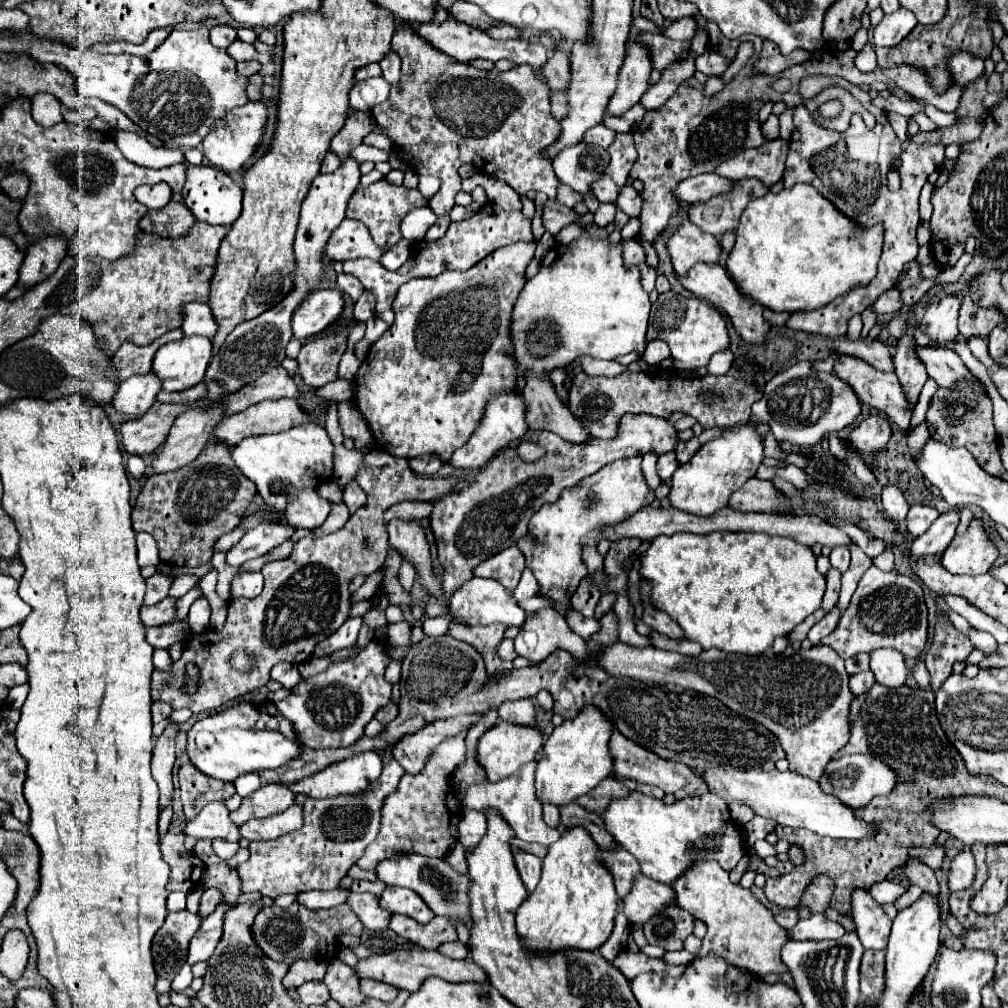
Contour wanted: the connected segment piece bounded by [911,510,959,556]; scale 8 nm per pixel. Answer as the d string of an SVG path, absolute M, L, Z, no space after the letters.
M947 510L947 512L943 512L925 534L921 534L921 536L917 536L913 540L911 552L915 556L945 552L947 546L951 544L953 536L955 536L957 524L959 524L959 510Z

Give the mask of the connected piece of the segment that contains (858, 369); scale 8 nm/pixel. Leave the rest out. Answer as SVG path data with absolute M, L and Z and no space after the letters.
M839 356L835 360L835 366L833 366L835 374L845 380L855 392L857 396L861 398L861 402L877 408L879 412L883 412L897 428L901 430L909 430L909 418L911 418L911 412L907 408L907 398L903 394L903 388L897 380L897 376L893 372L881 372L881 370L875 370L873 366L869 366L865 360L859 360L859 358L853 358L853 356Z

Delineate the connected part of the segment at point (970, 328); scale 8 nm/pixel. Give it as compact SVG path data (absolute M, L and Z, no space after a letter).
M965 296L961 300L961 310L959 310L959 336L969 340L973 336L989 336L991 330L999 324L1005 322L1005 314L1001 314L1001 310L997 308L981 308L977 304L973 304L973 300L969 296Z

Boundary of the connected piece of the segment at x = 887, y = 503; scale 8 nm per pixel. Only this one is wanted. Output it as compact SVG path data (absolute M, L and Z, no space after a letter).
M887 484L887 486L883 486L881 502L883 502L885 514L887 514L889 518L893 518L895 522L905 520L907 510L909 510L909 504L907 504L907 500L905 500L905 496L903 496L903 492L899 490L897 484Z

